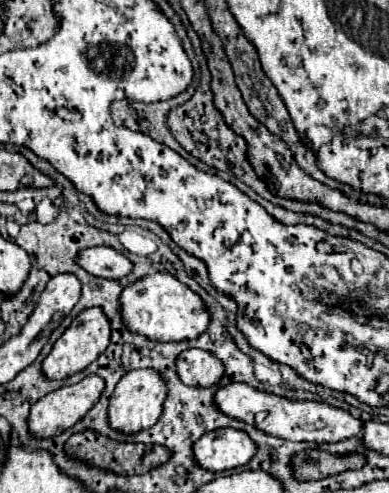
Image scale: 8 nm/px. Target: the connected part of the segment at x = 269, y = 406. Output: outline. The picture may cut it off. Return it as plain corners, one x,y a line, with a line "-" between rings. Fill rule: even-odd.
233,382
217,390
215,404
219,410
223,410
227,416
243,420
247,424
253,424
261,428
263,432
271,436
279,436
285,440
295,440
295,442
339,442
345,438
353,438
361,434
363,422
355,416
351,416
347,410
331,406
327,402
315,402
315,400
289,400
265,390
257,390
249,384
243,382

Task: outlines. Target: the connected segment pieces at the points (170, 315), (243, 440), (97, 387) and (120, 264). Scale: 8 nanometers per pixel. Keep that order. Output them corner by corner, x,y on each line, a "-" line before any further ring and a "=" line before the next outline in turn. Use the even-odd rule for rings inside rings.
169,272
151,274
127,286
121,294
121,314
131,332
139,332
159,342
195,340
209,328
211,322
211,312
201,296
=
235,428
211,430
193,444
197,464
211,472
245,466
255,452
257,444
249,438
249,434
=
89,374
85,376
81,382
73,384
73,386
63,386
63,388
57,388
55,392
43,396
39,402
35,402
31,406
31,414
29,414
29,430
35,434
35,436
43,436
43,438
49,438
49,436
59,436
63,430
75,426
95,404
97,404
97,398
101,398
105,390
105,380
97,374
=
95,246
95,248
87,248
79,254
77,262
93,276
99,278
111,278
111,280
121,280
125,276
129,276
129,272
133,270
133,262
129,262
129,258
125,254
121,254
115,248
109,246

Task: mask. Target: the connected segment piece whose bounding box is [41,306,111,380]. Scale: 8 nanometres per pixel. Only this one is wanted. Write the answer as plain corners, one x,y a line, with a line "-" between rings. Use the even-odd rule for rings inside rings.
99,306
83,310
71,322
71,326
63,332
63,336
55,342
51,354
43,360
43,364
41,364
43,374
47,378
51,378
51,380
63,380
63,378
67,378
67,376
71,376
75,372
81,372
109,346
109,334
111,334
109,318
105,318
105,312

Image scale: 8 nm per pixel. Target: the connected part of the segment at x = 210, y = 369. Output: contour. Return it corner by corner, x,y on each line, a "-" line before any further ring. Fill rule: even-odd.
191,348
179,354
177,372
187,386
213,386
225,376
225,366
215,354

